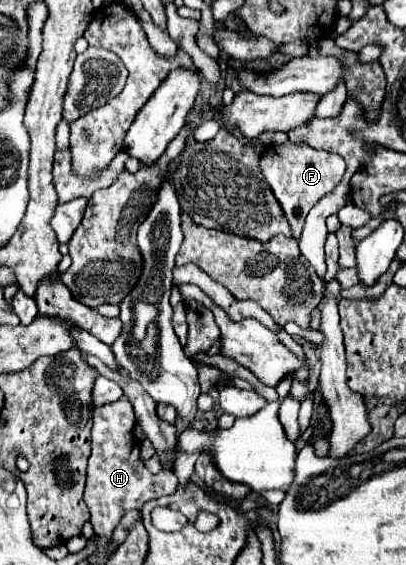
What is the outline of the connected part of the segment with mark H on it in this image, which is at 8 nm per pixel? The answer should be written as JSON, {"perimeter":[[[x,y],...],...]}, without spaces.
{"perimeter":[[[125,396],[123,400],[93,410],[93,442],[87,468],[85,502],[89,507],[93,530],[101,538],[111,538],[111,532],[123,518],[123,512],[141,510],[147,500],[175,494],[175,488],[179,484],[173,472],[151,474],[143,466],[139,456],[139,440],[133,436],[133,424],[133,408]]]}

